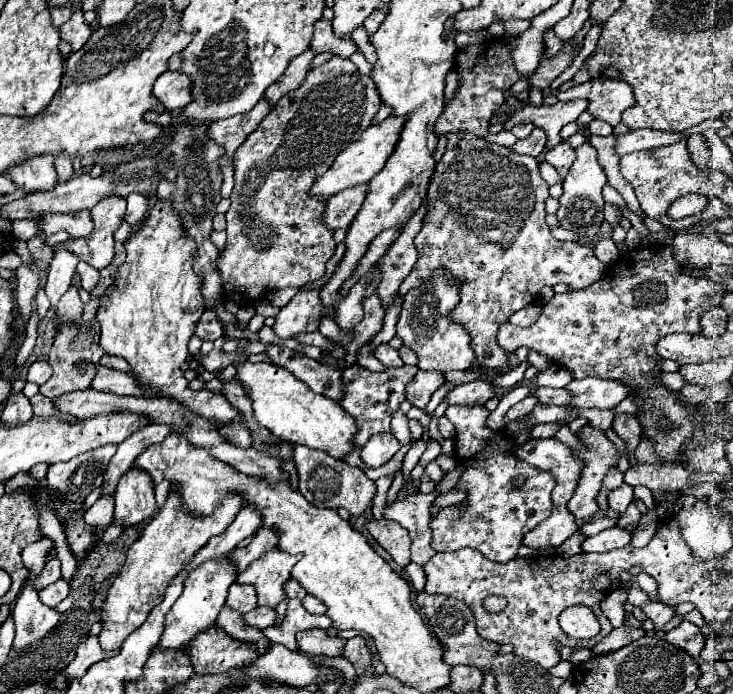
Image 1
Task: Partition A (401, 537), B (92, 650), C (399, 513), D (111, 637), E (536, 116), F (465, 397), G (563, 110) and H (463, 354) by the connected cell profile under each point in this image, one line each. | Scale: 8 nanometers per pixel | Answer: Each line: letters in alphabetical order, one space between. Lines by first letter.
A
B
C
D
E G
F
H

